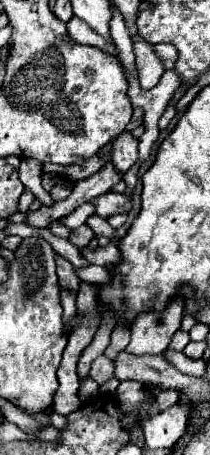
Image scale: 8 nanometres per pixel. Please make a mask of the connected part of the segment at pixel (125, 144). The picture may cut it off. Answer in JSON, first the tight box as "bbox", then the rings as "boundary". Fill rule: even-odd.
{"bbox":[111,132,137,172],"boundary":[[[123,132],[113,140],[111,160],[119,172],[127,172],[127,168],[131,168],[131,164],[135,164],[135,160],[137,160],[137,138],[131,132]]]}

